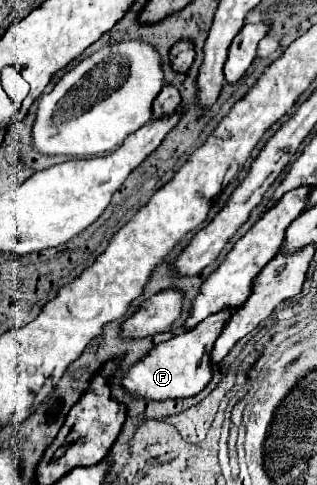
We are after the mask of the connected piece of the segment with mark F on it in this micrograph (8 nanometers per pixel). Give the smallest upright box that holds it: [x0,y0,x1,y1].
[121,310,233,402]

